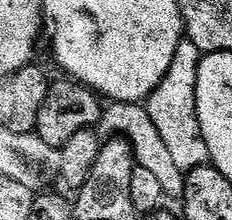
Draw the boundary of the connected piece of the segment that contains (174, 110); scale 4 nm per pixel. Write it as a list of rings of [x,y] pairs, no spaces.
[[[189,38],[183,39],[176,50],[176,58],[172,58],[172,66],[168,66],[168,74],[164,74],[160,86],[156,86],[156,90],[144,104],[157,133],[168,146],[169,157],[176,162],[182,173],[201,168],[210,159],[196,114],[196,74],[203,55]]]

